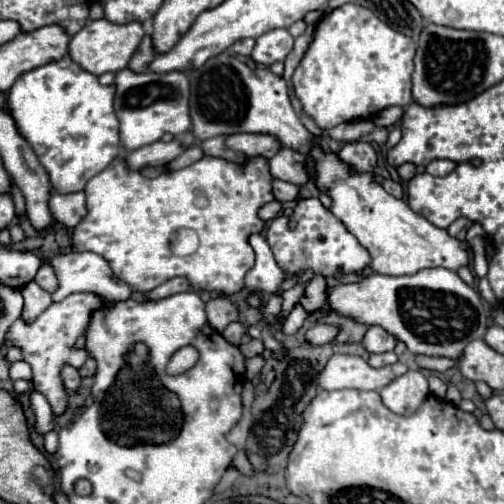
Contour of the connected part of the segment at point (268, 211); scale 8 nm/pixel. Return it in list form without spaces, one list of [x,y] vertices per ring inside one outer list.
[[[270,201],[258,209],[258,217],[264,221],[272,221],[282,211],[282,205],[278,201]]]

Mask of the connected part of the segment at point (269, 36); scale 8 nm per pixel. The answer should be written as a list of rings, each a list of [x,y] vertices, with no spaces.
[[[274,29],[256,39],[252,59],[260,65],[270,67],[276,61],[284,61],[286,55],[292,51],[292,45],[294,39],[286,29]]]

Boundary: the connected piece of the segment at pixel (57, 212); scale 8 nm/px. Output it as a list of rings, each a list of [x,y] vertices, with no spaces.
[[[50,189],[48,207],[50,207],[50,213],[56,221],[60,221],[66,227],[74,227],[86,215],[84,191],[58,193],[56,189]]]

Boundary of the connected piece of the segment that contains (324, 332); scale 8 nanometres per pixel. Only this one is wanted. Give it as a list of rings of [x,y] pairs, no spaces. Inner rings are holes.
[[[314,323],[314,325],[306,331],[304,341],[310,343],[310,345],[326,345],[326,343],[332,343],[338,333],[340,333],[340,327],[338,327],[338,325]]]

